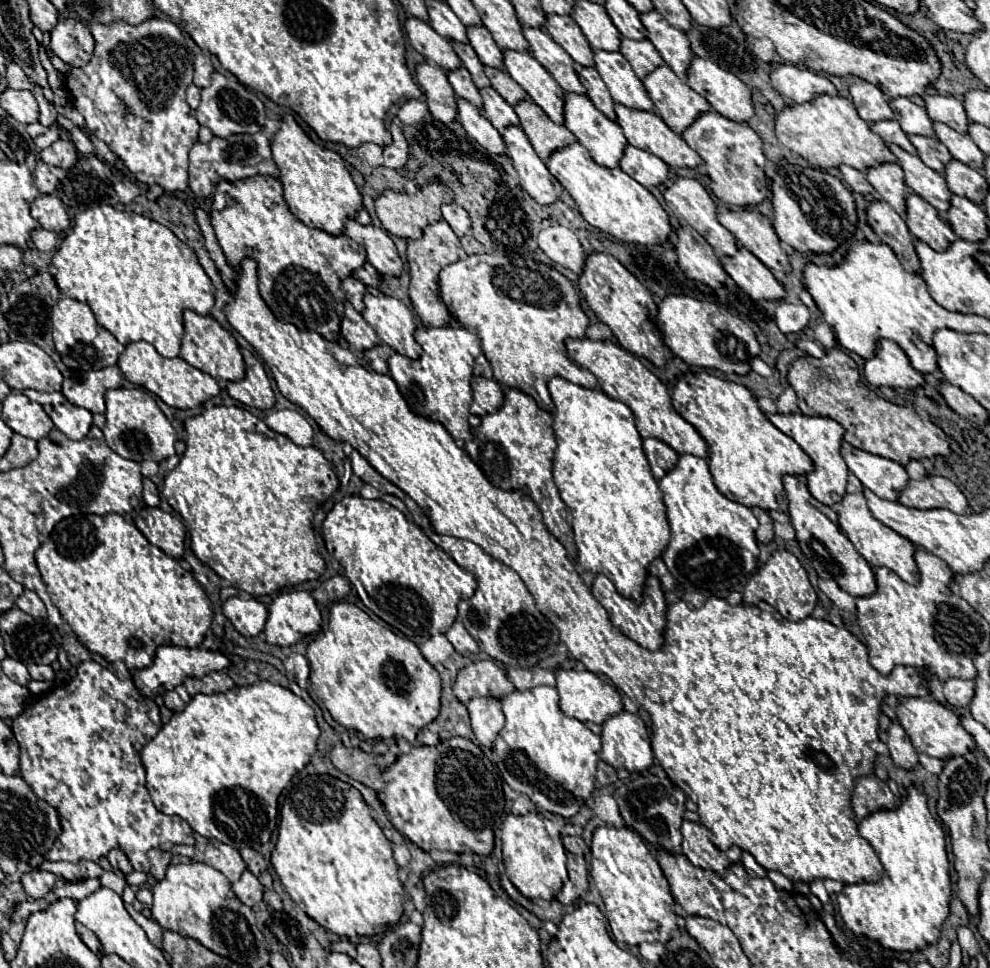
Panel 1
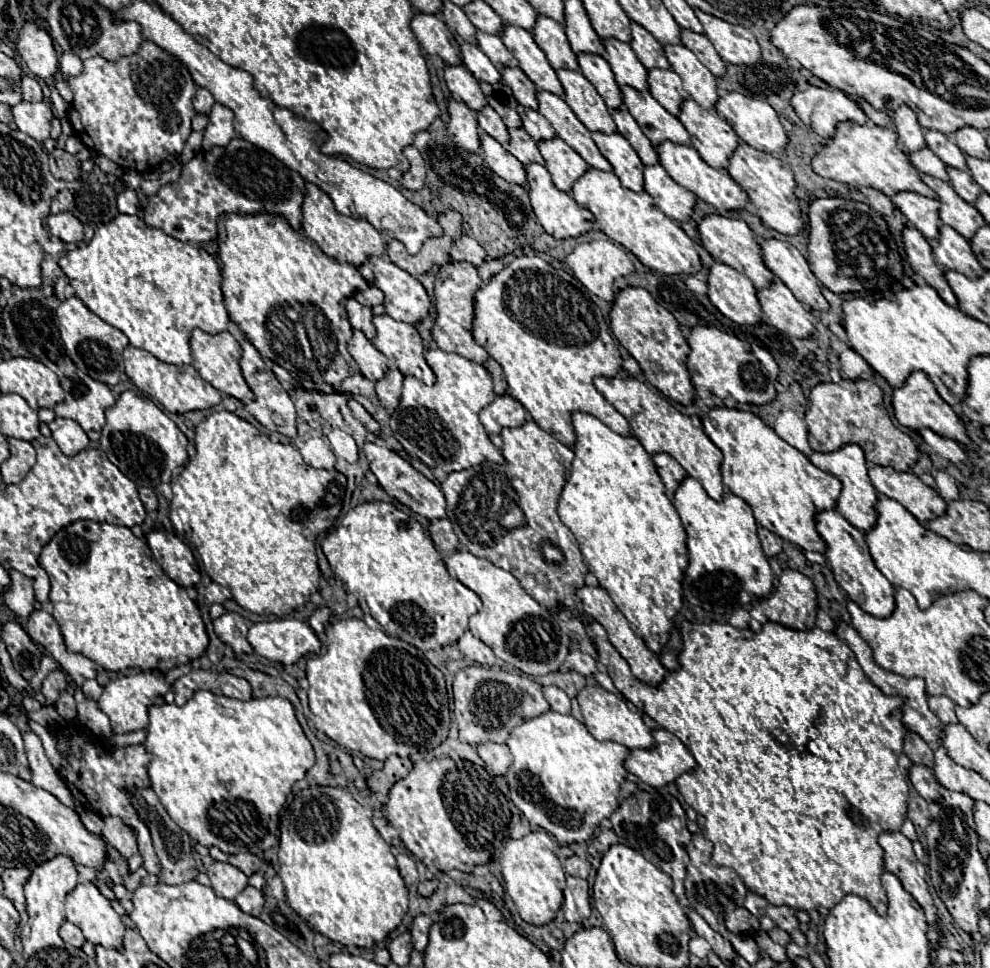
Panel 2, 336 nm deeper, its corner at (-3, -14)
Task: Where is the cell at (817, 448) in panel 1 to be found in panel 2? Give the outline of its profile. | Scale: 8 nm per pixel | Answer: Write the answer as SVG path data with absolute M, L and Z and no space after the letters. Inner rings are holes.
M844 445L840 447L838 451L834 453L812 453L810 455L810 461L820 467L822 471L838 477L842 481L842 493L840 493L840 499L838 499L838 505L836 509L860 531L868 533L874 525L876 525L876 501L878 501L878 493L874 489L874 485L870 483L870 477L868 477L868 467L866 467L866 459L864 459L864 451L858 447L858 445Z

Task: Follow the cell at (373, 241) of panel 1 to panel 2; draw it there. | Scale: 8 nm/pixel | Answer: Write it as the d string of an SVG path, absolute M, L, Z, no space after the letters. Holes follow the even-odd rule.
M370 257L376 287L384 293L384 313L410 325L420 323L430 313L430 297L422 283L408 271L396 267L388 257Z

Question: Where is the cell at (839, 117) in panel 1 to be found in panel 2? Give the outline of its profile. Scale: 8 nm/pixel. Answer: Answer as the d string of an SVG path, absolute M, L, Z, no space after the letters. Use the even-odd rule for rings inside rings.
M840 123L830 145L812 159L812 169L828 179L852 185L852 187L874 187L884 195L892 197L900 191L914 191L918 195L938 199L938 195L920 179L918 169L910 163L908 155L898 149L898 133L890 127L868 127L856 123Z

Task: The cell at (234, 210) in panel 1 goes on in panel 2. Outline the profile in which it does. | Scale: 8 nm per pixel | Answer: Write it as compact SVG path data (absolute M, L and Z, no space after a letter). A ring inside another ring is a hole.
M220 215L218 217L218 257L222 263L222 293L230 319L244 331L264 361L276 363L300 379L314 383L340 385L346 377L358 373L358 365L348 353L352 325L348 321L344 301L356 291L368 289L360 271L350 263L340 263L322 253L322 249L294 231L280 215Z

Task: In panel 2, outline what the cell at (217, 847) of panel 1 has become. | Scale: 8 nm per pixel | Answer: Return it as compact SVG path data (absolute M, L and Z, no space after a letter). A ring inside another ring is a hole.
M214 861L206 875L210 877L212 881L212 889L218 897L224 897L224 899L236 899L238 893L248 885L248 877L234 865L230 863L220 863L220 861Z

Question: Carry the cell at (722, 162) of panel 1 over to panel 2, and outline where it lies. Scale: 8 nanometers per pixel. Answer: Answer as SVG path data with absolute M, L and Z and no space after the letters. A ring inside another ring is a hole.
M742 141L734 151L734 155L730 157L728 173L748 193L750 201L760 211L760 219L764 221L764 225L776 229L782 235L798 235L804 229L802 211L794 195L794 187L796 187L794 173L790 171L790 167L786 167L782 159L776 159L770 153L758 151Z

